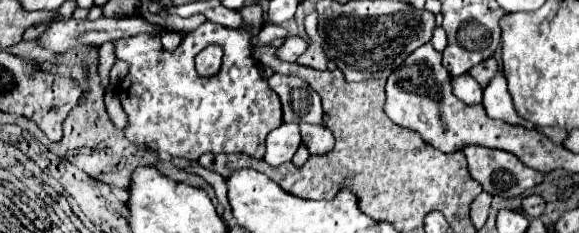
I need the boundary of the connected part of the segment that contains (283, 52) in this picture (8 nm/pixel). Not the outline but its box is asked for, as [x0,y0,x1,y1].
[278,35,308,61]

